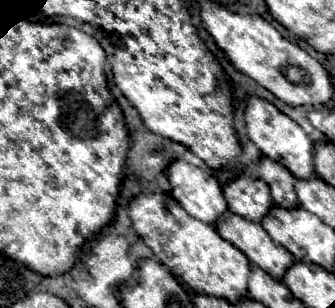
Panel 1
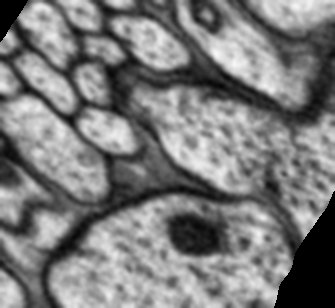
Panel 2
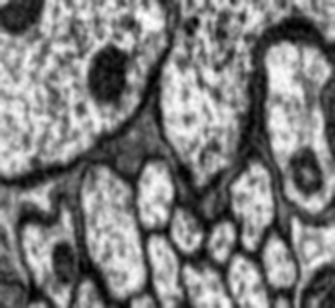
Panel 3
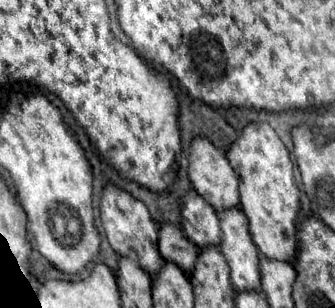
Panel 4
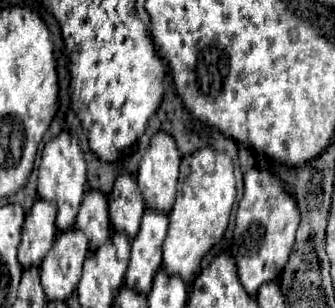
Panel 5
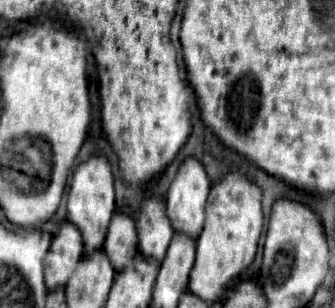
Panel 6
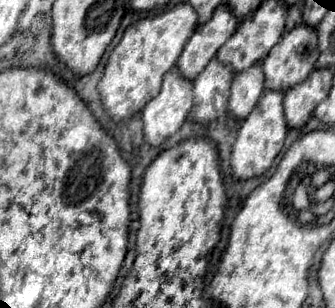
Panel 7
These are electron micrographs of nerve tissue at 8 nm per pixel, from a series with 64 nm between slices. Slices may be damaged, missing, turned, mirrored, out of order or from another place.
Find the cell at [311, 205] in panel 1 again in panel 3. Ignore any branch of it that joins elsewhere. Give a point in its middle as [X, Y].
[243, 276]

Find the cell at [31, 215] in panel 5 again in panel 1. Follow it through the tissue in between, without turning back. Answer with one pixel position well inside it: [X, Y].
[334, 166]

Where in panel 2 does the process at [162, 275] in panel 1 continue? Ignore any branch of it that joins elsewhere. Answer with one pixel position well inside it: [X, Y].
[7, 188]

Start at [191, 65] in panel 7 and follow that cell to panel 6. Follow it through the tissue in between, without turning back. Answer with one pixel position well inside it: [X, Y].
[173, 279]

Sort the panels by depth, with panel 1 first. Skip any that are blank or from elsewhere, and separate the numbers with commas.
1, 2, 3, 4, 5, 6, 7

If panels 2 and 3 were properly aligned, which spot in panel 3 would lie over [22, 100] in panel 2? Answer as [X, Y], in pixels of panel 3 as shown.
[136, 288]

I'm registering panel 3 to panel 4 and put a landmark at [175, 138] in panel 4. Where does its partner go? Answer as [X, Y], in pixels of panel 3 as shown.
[171, 140]

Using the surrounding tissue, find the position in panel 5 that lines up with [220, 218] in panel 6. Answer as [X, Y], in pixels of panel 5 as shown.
[191, 189]

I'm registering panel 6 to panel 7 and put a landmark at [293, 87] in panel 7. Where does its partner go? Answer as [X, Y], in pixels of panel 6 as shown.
[78, 257]

